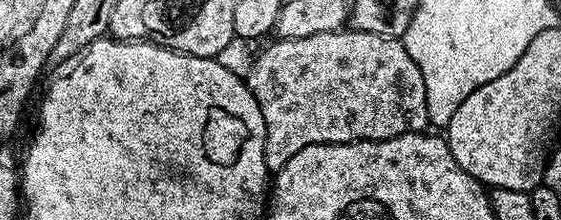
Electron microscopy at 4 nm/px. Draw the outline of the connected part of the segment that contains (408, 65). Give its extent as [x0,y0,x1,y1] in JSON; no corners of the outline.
[245,29,427,173]

